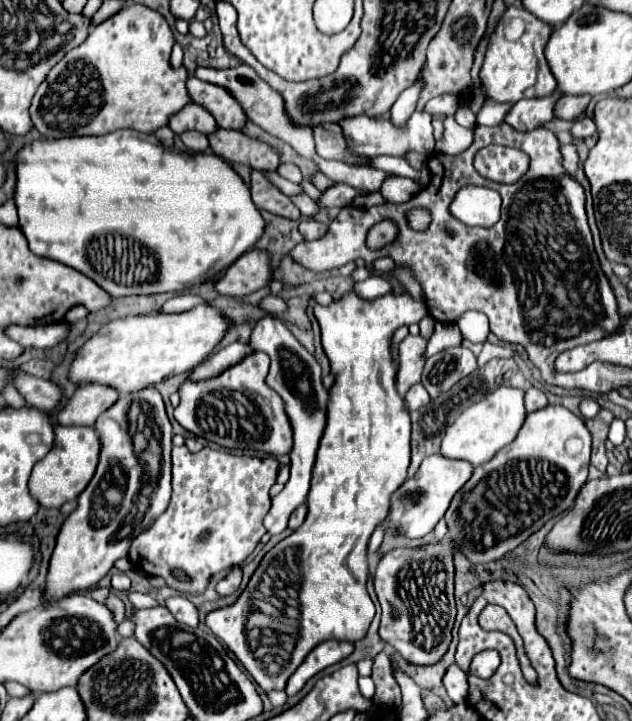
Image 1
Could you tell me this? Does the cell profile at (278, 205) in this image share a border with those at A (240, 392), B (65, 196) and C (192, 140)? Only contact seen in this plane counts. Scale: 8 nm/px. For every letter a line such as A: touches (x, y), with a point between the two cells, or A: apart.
A: apart
B: touches (253, 200)
C: apart

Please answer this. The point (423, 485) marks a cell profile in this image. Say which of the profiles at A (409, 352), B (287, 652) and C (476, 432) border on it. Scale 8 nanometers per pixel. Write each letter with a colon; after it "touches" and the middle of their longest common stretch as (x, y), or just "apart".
A: apart
B: touches (390, 500)
C: touches (457, 459)

